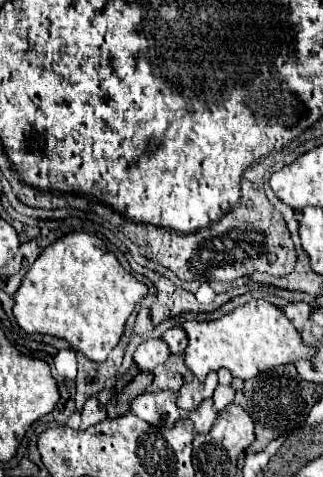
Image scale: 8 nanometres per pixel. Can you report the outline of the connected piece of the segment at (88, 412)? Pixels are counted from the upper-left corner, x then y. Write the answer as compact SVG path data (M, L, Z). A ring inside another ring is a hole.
M91 396L91 398L85 402L83 412L81 412L81 420L83 420L81 428L89 428L89 426L93 426L93 424L99 424L99 422L105 420L105 418L107 418L105 406L101 406L95 396Z

